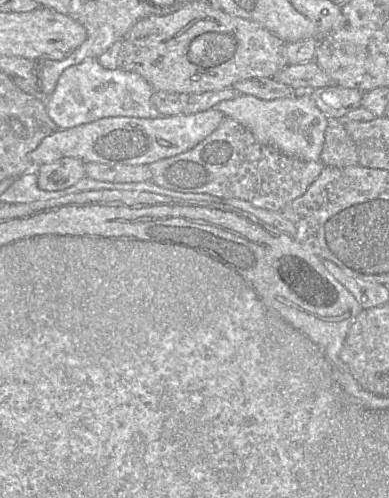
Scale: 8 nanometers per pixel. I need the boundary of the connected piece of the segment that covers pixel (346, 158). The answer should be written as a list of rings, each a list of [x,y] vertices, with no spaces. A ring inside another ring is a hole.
[[[330,120],[325,131],[321,161],[325,166],[346,167],[358,164],[356,145],[340,120]]]

